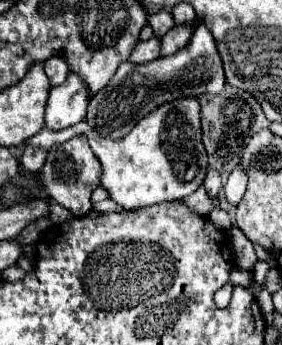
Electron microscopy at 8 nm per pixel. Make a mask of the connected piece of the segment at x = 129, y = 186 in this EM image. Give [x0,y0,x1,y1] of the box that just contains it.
[22,98,208,210]

